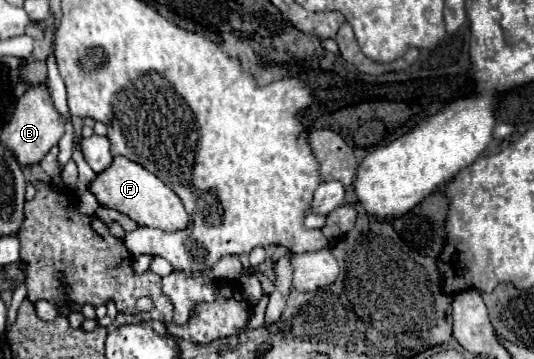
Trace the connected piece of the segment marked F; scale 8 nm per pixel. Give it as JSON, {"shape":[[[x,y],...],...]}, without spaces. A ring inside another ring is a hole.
{"shape":[[[114,157],[112,165],[106,171],[98,173],[96,179],[90,183],[90,191],[96,195],[102,207],[116,209],[134,219],[138,225],[178,231],[184,229],[190,221],[190,215],[186,213],[180,197],[170,187],[166,187],[154,173],[126,157]]]}

